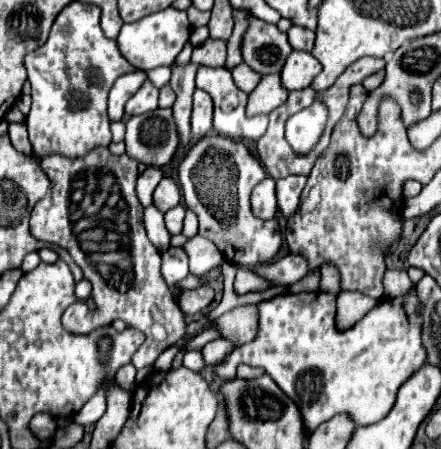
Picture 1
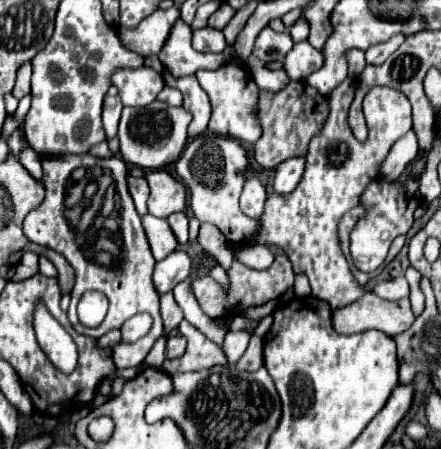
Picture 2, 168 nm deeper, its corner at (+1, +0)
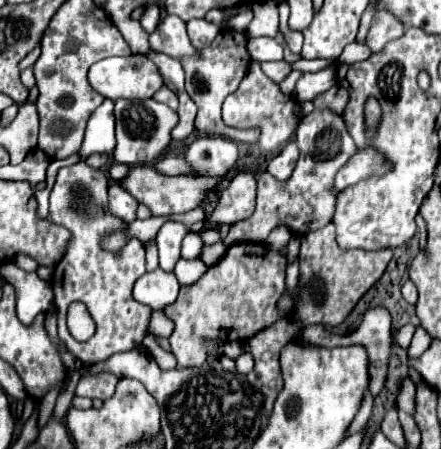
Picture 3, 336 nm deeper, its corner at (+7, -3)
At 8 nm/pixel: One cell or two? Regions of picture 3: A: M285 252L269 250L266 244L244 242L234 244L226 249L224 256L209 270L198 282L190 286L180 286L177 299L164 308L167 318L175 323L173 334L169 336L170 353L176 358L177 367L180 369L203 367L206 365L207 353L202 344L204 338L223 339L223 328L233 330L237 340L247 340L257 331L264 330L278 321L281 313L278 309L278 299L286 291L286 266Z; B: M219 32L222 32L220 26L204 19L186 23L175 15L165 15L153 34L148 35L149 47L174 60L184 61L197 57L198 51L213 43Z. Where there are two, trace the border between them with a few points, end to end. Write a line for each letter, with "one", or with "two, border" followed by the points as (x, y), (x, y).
A: one
B: two, border (186, 23), (185, 29), (189, 41), (198, 50)

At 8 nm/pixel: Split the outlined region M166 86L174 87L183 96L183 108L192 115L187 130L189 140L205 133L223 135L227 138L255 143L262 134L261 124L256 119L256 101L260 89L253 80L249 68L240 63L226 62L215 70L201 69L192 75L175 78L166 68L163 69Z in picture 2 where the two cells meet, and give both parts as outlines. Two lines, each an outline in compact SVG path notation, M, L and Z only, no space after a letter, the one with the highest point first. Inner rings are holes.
M226 62L219 69L201 69L194 75L200 87L207 93L212 107L208 132L233 138L241 143L245 141L245 145L260 139L262 128L256 119L256 101L260 89L253 80L249 68L244 68L240 63Z
M166 68L163 69L163 79L166 86L174 87L183 96L183 108L192 115L191 124L187 130L189 140L205 133L211 118L211 104L207 93L200 87L196 75L184 75L175 78Z

